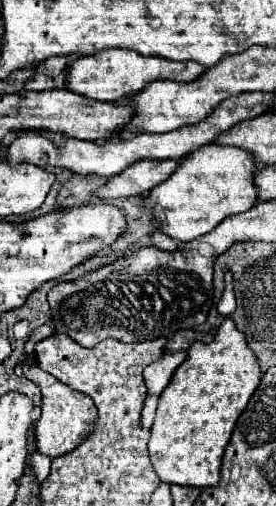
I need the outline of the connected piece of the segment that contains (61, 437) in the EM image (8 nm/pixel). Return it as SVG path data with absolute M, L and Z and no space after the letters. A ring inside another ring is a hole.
M36 363L24 365L24 377L30 379L42 391L42 417L36 423L36 451L48 457L60 457L74 451L92 431L96 423L96 407L88 399L88 395L80 395L72 387L66 387L46 371L42 371Z

